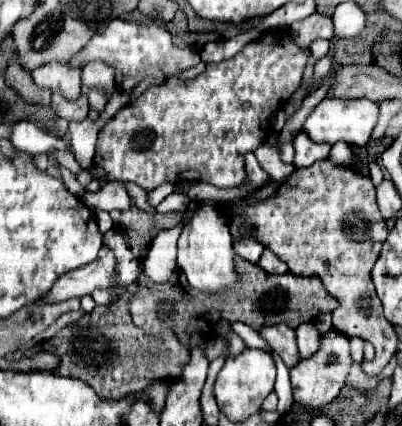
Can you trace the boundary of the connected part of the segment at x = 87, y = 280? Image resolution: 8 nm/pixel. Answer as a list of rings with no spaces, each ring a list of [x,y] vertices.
[[[103,245],[93,263],[87,263],[77,271],[69,271],[61,275],[61,279],[53,283],[53,291],[49,291],[49,295],[45,295],[45,299],[39,299],[39,301],[59,303],[71,297],[83,297],[93,293],[95,289],[113,285],[113,281],[115,281],[115,257],[113,257],[113,251]]]

